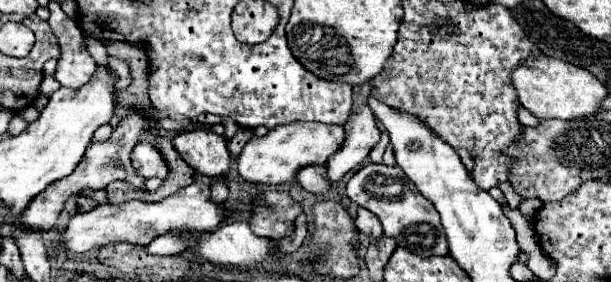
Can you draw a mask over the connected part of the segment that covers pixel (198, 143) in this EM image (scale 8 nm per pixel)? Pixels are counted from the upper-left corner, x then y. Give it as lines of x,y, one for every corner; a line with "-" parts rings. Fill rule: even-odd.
209,129
183,131
173,141
175,149
187,165
207,177
225,175
229,169
229,149
223,135
217,135

